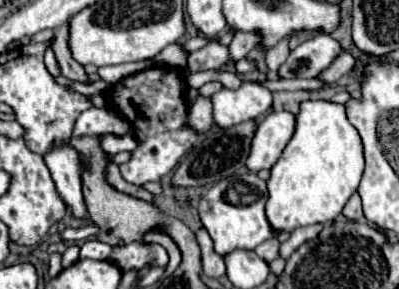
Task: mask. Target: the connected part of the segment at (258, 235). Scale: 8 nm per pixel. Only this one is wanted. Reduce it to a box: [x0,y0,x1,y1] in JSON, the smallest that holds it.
[199,174,289,254]

